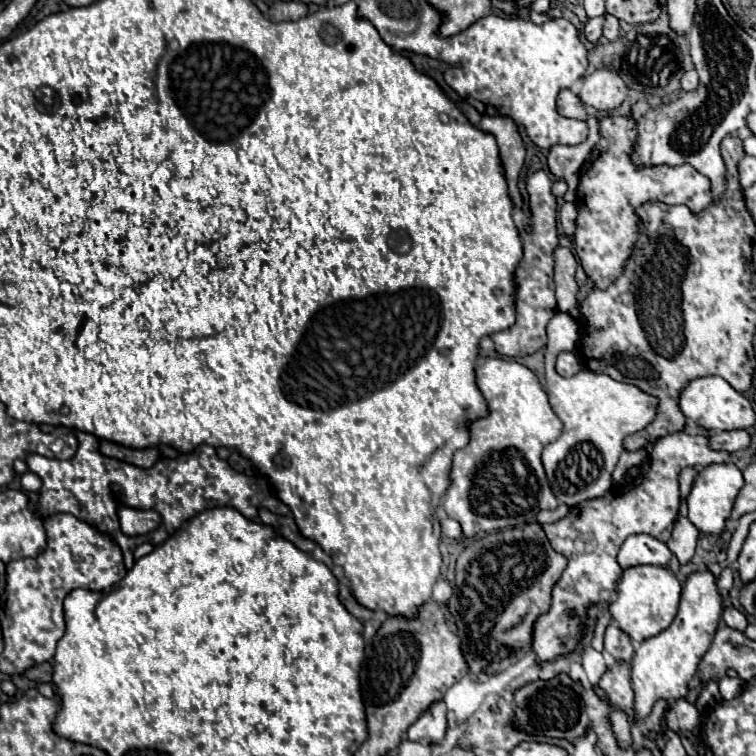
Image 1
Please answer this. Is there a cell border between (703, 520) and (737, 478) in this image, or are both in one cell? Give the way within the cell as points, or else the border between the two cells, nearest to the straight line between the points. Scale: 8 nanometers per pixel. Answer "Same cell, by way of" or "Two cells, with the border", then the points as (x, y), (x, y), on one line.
Same cell, by way of (709, 501), (721, 486)

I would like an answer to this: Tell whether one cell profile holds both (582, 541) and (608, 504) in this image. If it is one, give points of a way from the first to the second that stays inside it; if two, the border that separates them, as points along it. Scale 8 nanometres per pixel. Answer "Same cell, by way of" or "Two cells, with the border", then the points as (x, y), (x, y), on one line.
Same cell, by way of (589, 533), (596, 516)

